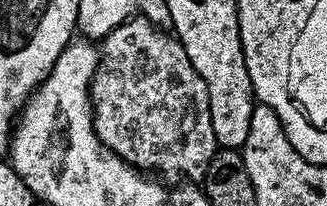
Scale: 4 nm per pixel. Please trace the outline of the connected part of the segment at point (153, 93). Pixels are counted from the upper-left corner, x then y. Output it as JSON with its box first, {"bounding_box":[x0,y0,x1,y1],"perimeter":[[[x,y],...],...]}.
{"bounding_box":[90,16,220,183],"perimeter":[[[131,16],[129,21],[125,21],[123,25],[112,30],[108,36],[101,38],[98,66],[94,72],[94,78],[90,80],[90,100],[94,107],[94,130],[102,140],[102,145],[108,147],[117,157],[122,157],[129,165],[133,165],[139,171],[159,169],[160,172],[167,173],[170,177],[178,177],[174,179],[185,179],[190,183],[198,183],[205,178],[208,163],[212,163],[214,154],[219,152],[220,146],[212,131],[212,115],[208,107],[208,87],[204,83],[204,79],[200,79],[196,67],[192,67],[192,59],[188,59],[188,51],[184,51],[184,47],[173,32],[158,28],[147,17]]]}

